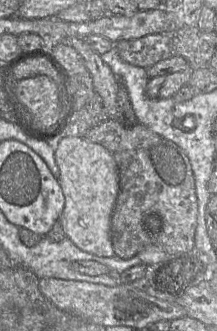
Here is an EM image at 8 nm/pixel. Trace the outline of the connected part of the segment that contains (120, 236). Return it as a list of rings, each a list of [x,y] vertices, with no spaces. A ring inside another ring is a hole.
[[[110,118],[90,128],[84,138],[105,147],[118,167],[119,193],[111,218],[115,255],[129,260],[149,245],[161,247],[168,255],[190,253],[198,208],[194,175],[185,152],[140,123],[125,127]]]

